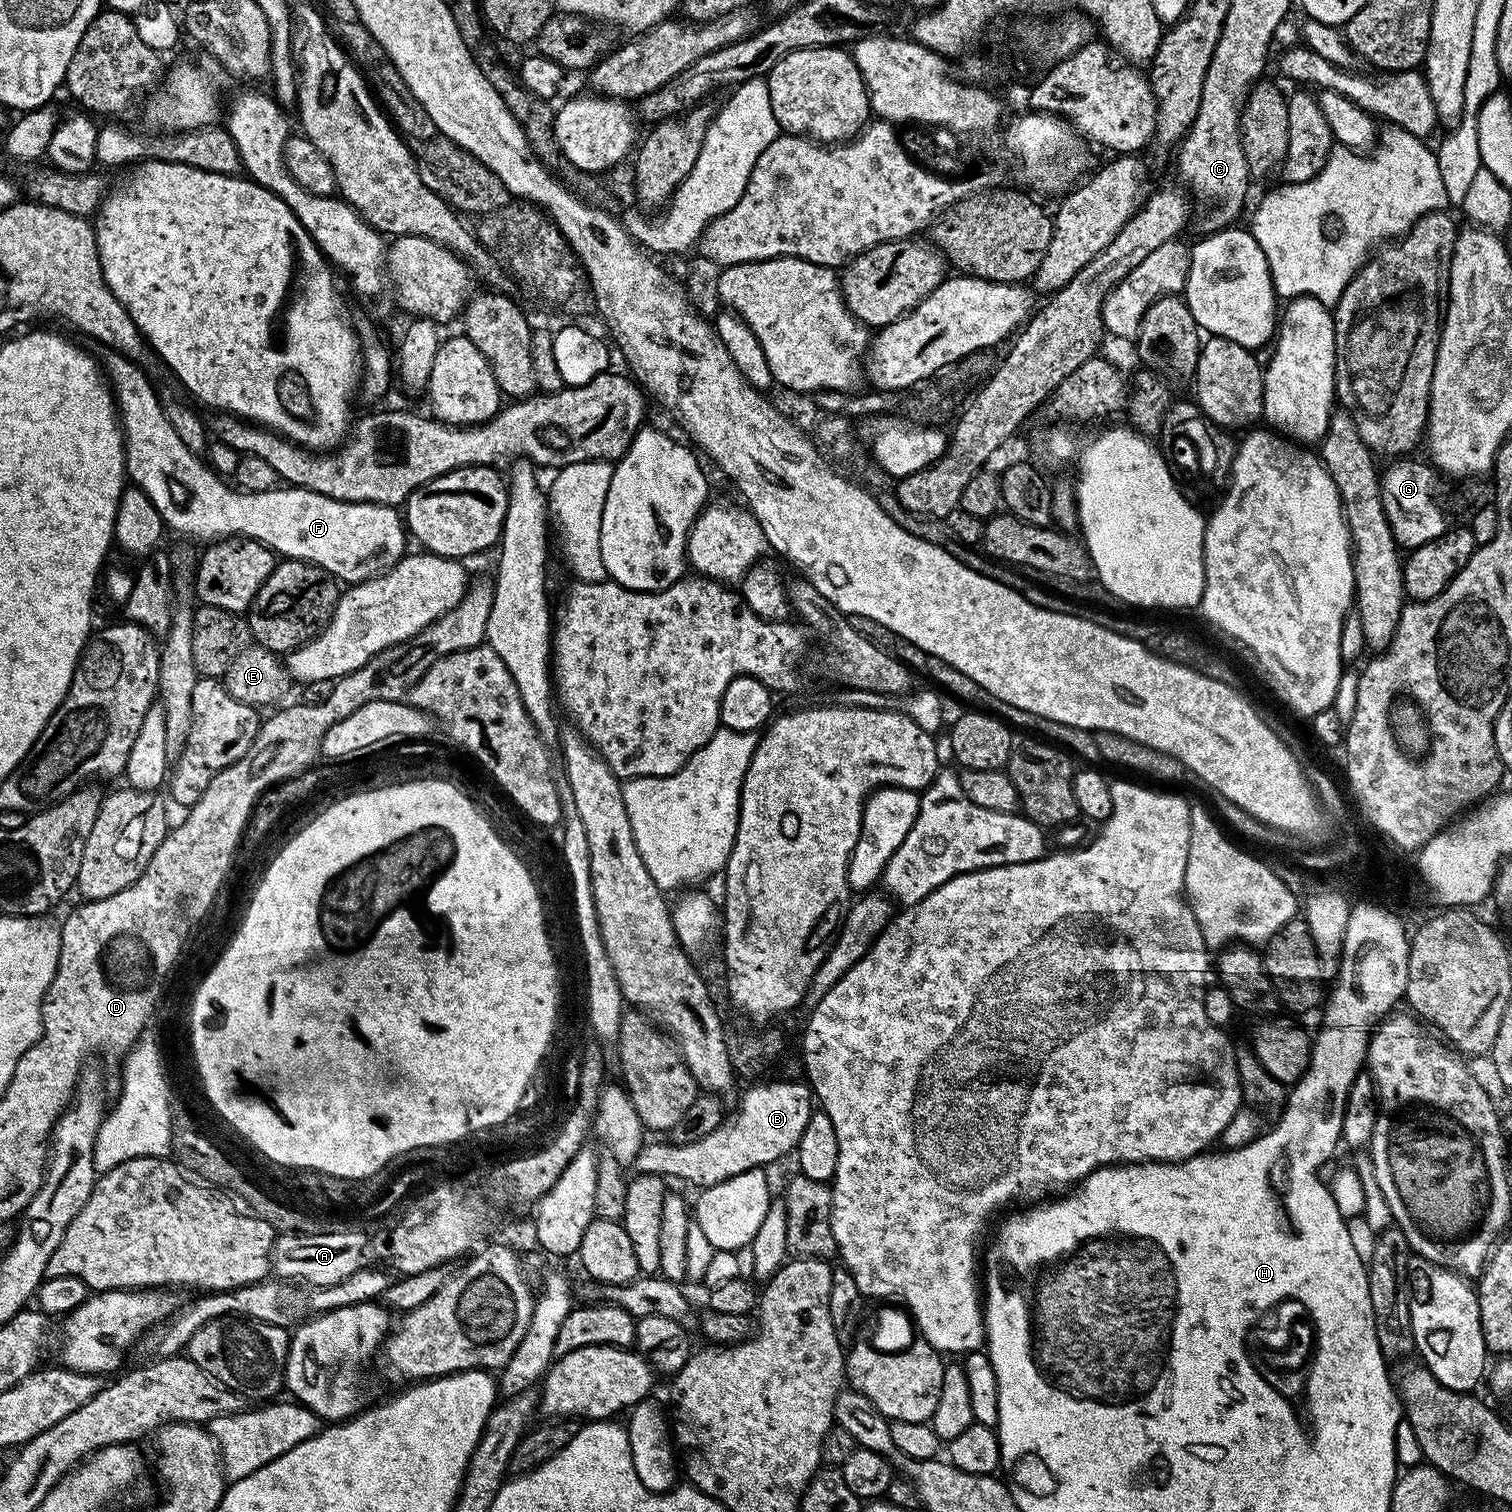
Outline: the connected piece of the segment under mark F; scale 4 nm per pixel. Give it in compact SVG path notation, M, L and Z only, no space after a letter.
M108 350L105 353L102 368L114 397L118 423L122 429L127 479L135 487L141 488L150 502L154 502L154 510L158 510L171 531L173 528L180 536L203 542L215 542L230 536L248 536L281 557L317 564L348 586L387 572L406 555L406 528L401 513L395 507L386 504L348 504L344 500L335 500L311 492L308 488L295 486L277 486L269 492L246 492L232 486L227 488L223 484L225 481L201 457L188 451L185 443L178 438L177 431L163 413L157 387L148 382L143 370L136 365L139 363L120 352Z

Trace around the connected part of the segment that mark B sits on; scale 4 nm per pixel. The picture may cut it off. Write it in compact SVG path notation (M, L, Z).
M796 1080L766 1081L756 1082L747 1087L749 1089L740 1102L738 1116L731 1125L730 1122L723 1123L704 1138L692 1143L676 1144L664 1140L663 1142L650 1143L651 1141L649 1141L643 1143L633 1163L635 1171L641 1174L654 1174L663 1178L674 1176L698 1186L697 1188L706 1189L712 1185L717 1185L718 1182L726 1181L732 1176L737 1176L739 1173L744 1173L746 1170L764 1168L786 1154L791 1155L812 1117L814 1094L811 1087L802 1080L801 1082Z

